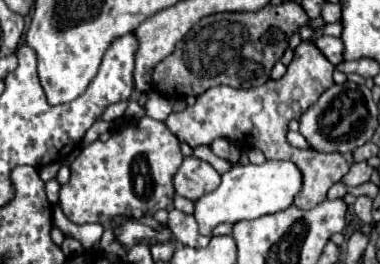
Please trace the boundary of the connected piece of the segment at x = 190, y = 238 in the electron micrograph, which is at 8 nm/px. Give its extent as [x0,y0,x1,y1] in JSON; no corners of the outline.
[167,209,211,247]

